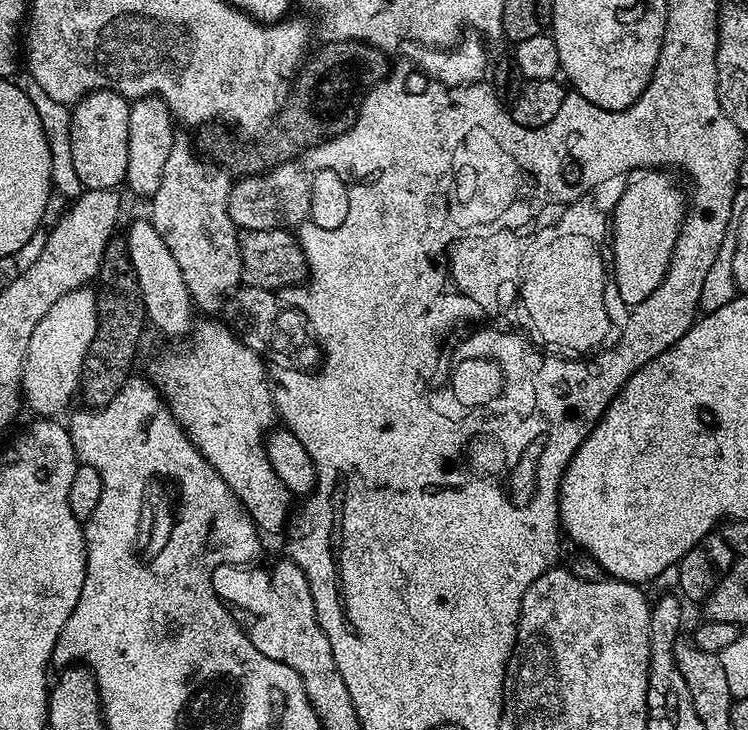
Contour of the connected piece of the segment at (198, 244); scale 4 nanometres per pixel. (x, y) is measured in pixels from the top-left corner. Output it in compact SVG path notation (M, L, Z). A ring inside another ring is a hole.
M180 138L170 150L158 190L150 198L150 219L170 254L174 254L174 262L178 262L193 305L199 311L201 308L204 312L216 312L223 306L228 291L242 280L244 271L238 229L228 213L228 191L233 181L215 163L197 154L189 141L188 144Z

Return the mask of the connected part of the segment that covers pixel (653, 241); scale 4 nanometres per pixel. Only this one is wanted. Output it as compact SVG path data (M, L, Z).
M637 166L644 172L644 180L638 180L626 196L618 198L618 216L612 220L612 264L618 266L618 270L614 270L618 296L630 302L652 298L663 288L670 275L670 258L674 252L674 224L678 224L678 218L684 216L692 204L691 199L686 198L685 189L683 192L673 185L671 171L662 166Z

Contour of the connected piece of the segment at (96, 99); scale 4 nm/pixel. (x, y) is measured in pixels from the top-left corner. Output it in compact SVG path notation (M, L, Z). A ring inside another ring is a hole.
M112 89L89 92L71 109L70 154L74 158L74 170L84 190L116 190L125 183L130 142L131 103Z

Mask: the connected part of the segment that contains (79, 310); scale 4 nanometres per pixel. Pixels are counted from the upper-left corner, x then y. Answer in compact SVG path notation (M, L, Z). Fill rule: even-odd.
M88 286L62 294L62 298L58 298L58 302L46 310L42 322L34 326L24 359L22 400L36 414L43 413L40 412L43 408L52 408L55 404L68 404L72 395L77 395L83 356L96 332L96 299L97 293Z

